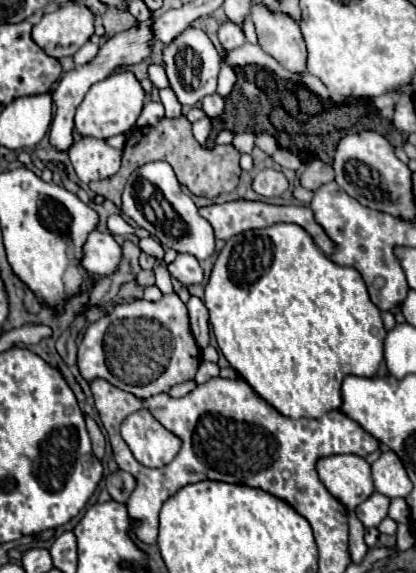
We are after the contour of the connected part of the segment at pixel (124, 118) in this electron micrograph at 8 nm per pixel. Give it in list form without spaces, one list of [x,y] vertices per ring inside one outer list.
[[[119,71],[111,77],[95,83],[89,93],[85,95],[83,103],[75,111],[75,131],[81,137],[97,137],[97,139],[109,139],[115,135],[127,135],[135,129],[137,117],[143,109],[145,91],[141,89],[139,81],[131,71]]]

